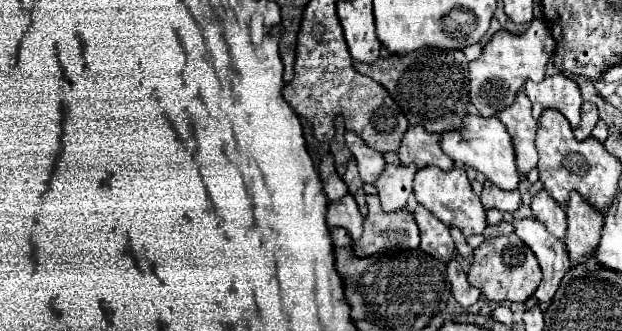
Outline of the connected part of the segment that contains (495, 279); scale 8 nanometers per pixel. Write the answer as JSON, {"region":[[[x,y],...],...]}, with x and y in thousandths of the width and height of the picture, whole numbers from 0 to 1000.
{"region":[[[831,707],[786,719],[770,749],[764,749],[760,767],[764,792],[751,822],[754,852],[767,864],[786,906],[844,912],[870,852],[870,810],[863,804],[863,779],[854,749],[844,743],[838,719],[831,719]]]}

